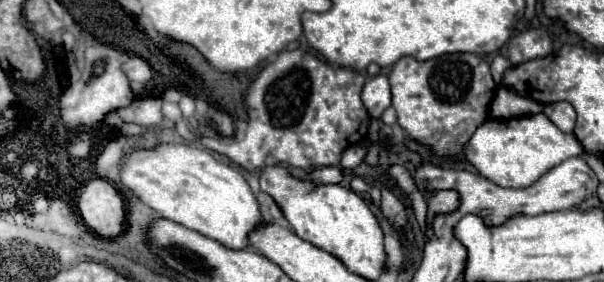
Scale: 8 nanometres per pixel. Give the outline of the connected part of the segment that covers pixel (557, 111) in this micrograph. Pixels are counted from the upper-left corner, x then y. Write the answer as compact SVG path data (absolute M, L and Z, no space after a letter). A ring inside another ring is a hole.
M558 101L552 105L544 107L544 113L550 117L550 121L564 133L572 133L574 123L576 123L576 111L570 103L566 101Z

